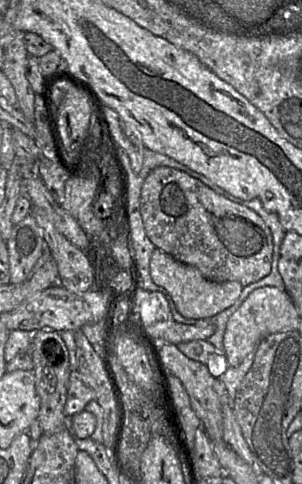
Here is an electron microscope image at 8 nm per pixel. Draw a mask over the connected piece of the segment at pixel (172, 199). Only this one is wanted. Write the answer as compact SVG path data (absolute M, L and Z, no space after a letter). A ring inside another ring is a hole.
M168 166L152 170L142 185L140 213L146 235L157 249L181 263L194 266L210 281L236 281L245 286L261 280L271 272L273 236L264 220L250 208L219 195L183 171Z

